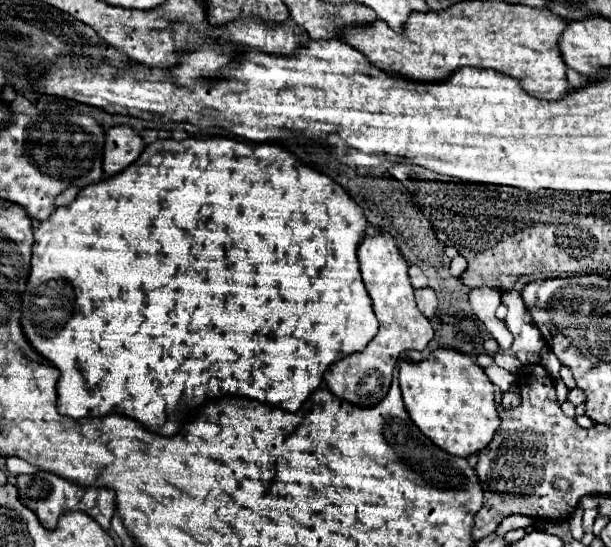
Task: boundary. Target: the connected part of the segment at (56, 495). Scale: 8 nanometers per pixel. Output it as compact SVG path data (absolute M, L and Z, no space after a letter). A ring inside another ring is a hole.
M36 472L32 476L26 476L26 474L16 476L16 490L18 490L20 502L26 508L30 508L48 530L56 528L58 516L62 512L66 512L66 510L86 512L104 530L110 530L110 520L114 516L114 490L110 490L110 488L82 488L82 486L76 486L76 484L72 484L72 482L56 476L56 474Z

